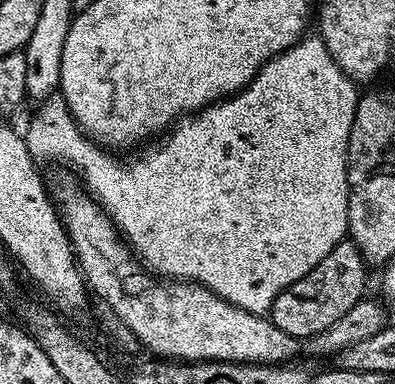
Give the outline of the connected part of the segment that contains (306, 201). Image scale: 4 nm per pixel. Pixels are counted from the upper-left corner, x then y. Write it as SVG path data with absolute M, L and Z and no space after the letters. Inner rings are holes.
M312 34L267 60L258 70L255 78L235 96L225 96L214 104L207 104L199 112L193 112L177 120L163 139L159 142L145 143L139 151L132 154L137 156L118 158L116 156L119 155L113 154L109 149L101 148L96 141L84 135L77 128L76 120L70 114L63 96L59 94L50 95L39 101L37 108L40 109L37 110L36 117L29 122L28 132L23 133L23 138L28 152L37 165L45 166L44 164L52 164L55 160L60 164L72 164L71 171L79 177L92 199L103 208L108 219L116 225L116 230L124 243L147 271L157 277L171 278L176 282L200 284L242 310L268 314L272 311L274 298L278 298L282 290L298 282L298 278L310 274L310 270L314 270L314 266L318 266L318 262L322 262L322 258L326 258L326 254L330 254L330 250L334 250L334 246L341 244L348 236L348 165L350 163L348 143L356 117L358 99L356 88L357 85L348 79L348 75L338 66L338 62L334 62L330 50L326 50L319 35ZM124 168L132 172L132 180L120 180L120 176L124 176Z

